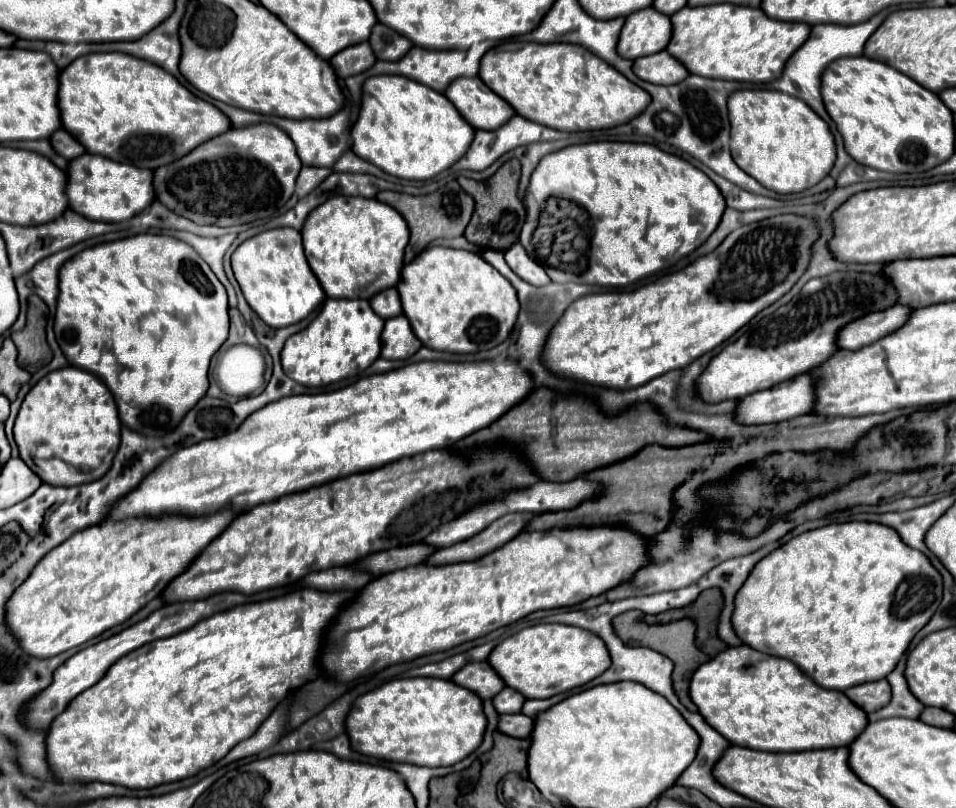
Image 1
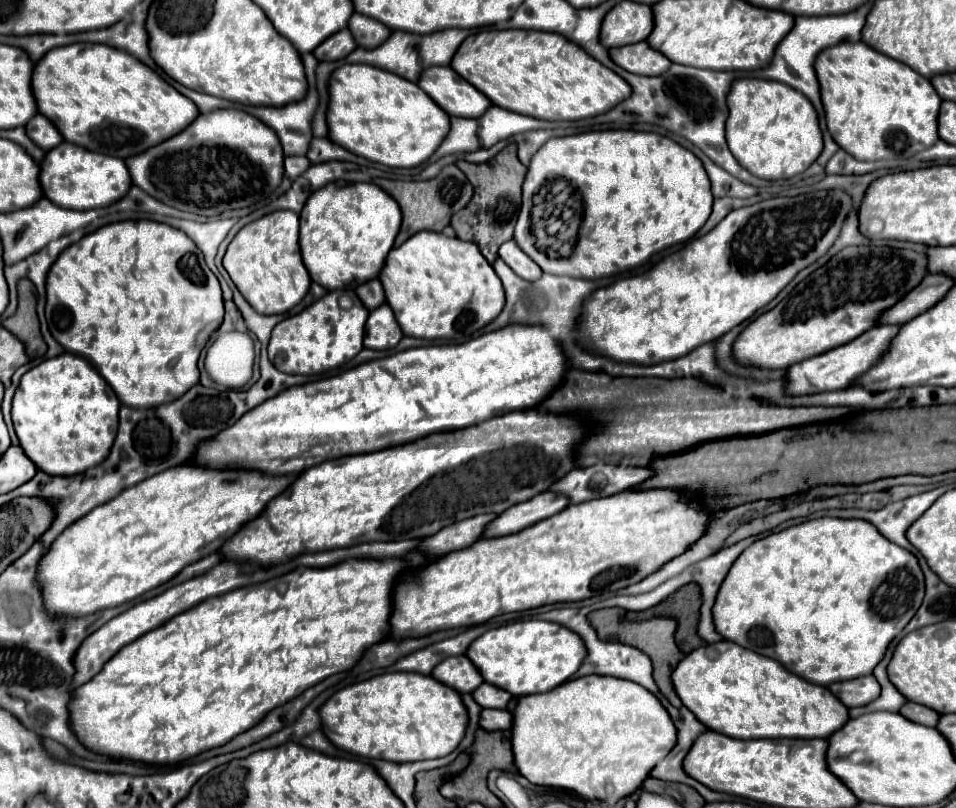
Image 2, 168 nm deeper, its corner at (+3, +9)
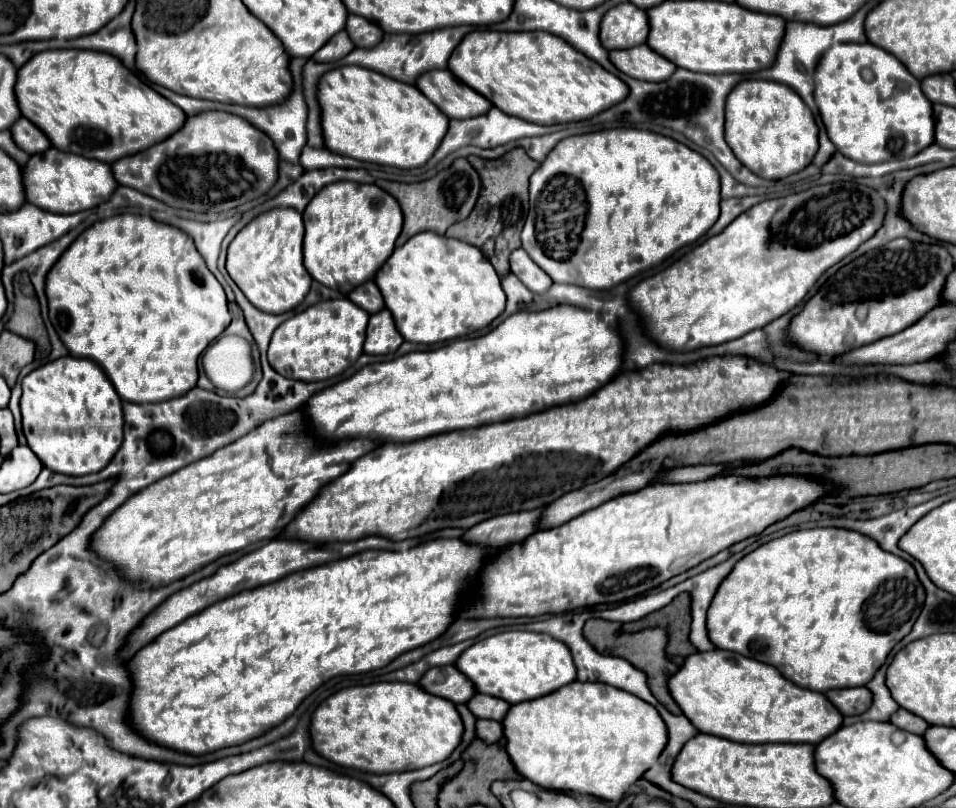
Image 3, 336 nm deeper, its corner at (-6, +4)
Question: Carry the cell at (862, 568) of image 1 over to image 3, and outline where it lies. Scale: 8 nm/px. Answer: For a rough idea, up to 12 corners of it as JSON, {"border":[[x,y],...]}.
{"border":[[803,529],[745,555],[719,649],[811,691],[867,685],[925,603],[875,539]]}

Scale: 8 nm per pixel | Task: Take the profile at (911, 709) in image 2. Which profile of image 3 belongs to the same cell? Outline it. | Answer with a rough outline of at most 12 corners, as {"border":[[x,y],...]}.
{"border":[[899,709],[889,721],[899,729],[923,735],[931,727],[925,719]]}

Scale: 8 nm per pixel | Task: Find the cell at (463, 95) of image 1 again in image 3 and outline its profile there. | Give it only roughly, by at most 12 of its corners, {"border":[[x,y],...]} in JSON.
{"border":[[449,69],[419,77],[417,89],[449,119],[487,113],[491,101]]}

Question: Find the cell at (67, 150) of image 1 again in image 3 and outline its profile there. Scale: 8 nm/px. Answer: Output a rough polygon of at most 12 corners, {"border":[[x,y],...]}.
{"border":[[21,117],[11,127],[27,153],[43,153],[51,143],[37,125]]}

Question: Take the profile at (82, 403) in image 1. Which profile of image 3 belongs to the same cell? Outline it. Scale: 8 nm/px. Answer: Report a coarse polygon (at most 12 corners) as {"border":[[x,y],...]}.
{"border":[[91,359],[23,379],[41,463],[91,475],[123,443],[121,397]]}

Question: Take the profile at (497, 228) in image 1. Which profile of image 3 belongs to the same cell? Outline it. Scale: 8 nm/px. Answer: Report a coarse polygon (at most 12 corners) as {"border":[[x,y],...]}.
{"border":[[521,147],[469,157],[481,177],[471,215],[447,237],[479,247],[499,277],[529,209],[539,167]]}

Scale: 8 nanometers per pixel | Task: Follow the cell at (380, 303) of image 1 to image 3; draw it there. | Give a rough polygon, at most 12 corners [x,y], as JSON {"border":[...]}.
{"border":[[373,281],[347,295],[367,313],[383,309],[383,295]]}

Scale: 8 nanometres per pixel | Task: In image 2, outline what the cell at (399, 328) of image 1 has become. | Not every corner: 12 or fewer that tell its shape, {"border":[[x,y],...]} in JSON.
{"border":[[388,304],[370,312],[364,348],[390,350],[400,342]]}

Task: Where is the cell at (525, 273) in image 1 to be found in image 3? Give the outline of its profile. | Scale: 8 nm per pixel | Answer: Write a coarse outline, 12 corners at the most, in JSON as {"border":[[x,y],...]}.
{"border":[[523,249],[509,257],[515,273],[533,293],[545,293],[553,283]]}

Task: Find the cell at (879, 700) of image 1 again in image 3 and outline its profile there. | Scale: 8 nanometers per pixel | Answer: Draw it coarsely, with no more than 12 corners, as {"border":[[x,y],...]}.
{"border":[[867,687],[825,695],[843,715],[861,715],[873,703]]}

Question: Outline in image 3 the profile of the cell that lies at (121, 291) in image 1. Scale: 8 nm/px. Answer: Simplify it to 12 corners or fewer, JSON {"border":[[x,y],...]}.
{"border":[[97,221],[49,319],[121,399],[191,391],[231,323],[191,237]]}

